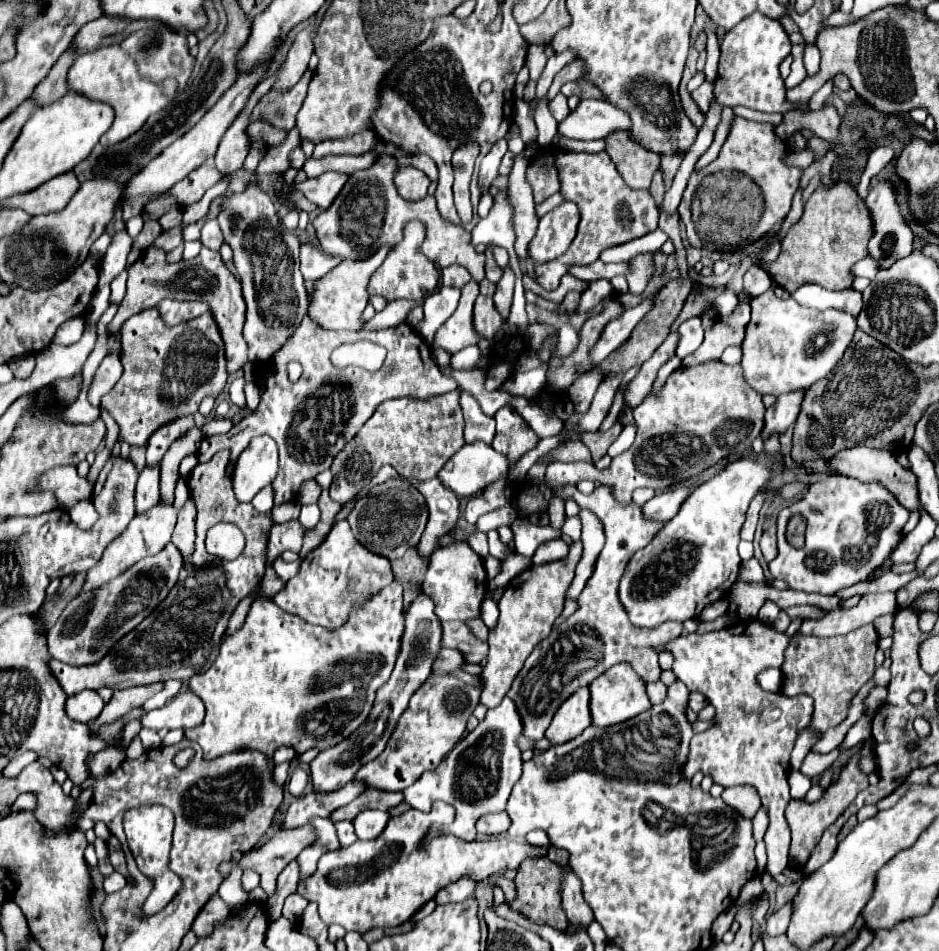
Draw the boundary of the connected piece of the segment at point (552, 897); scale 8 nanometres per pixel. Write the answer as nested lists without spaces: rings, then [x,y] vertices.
[[[528,857],[526,861],[520,863],[518,875],[516,875],[516,887],[518,887],[518,897],[510,905],[524,915],[532,917],[536,923],[548,923],[560,931],[568,927],[566,913],[562,909],[562,875],[564,875],[564,865],[552,863],[548,857]]]

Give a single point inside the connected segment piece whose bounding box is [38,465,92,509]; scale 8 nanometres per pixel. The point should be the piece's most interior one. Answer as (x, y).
(69, 488)

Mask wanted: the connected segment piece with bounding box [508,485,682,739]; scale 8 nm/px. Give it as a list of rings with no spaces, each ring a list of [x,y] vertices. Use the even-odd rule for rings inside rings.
[[[568,485],[560,491],[560,497],[572,497],[580,507],[592,509],[602,519],[606,545],[598,555],[592,577],[578,597],[576,613],[572,613],[568,619],[562,619],[552,629],[552,633],[544,641],[540,641],[540,645],[536,645],[536,649],[524,663],[524,669],[512,683],[512,689],[508,691],[508,697],[516,701],[520,715],[524,717],[524,735],[530,739],[542,739],[556,709],[576,689],[590,685],[600,673],[604,673],[604,669],[620,661],[628,661],[646,683],[658,681],[662,673],[658,665],[658,647],[674,641],[682,633],[682,625],[676,621],[668,621],[664,625],[658,625],[656,629],[632,625],[616,597],[624,565],[628,563],[632,553],[636,553],[636,549],[648,545],[648,541],[662,525],[644,519],[642,509],[636,503],[616,503],[610,495],[610,489],[604,485],[596,487],[592,495],[582,495],[576,485]]]

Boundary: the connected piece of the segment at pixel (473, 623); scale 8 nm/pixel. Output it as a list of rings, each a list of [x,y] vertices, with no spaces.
[[[481,617],[467,621],[466,624],[470,627],[470,629],[472,629],[472,633],[474,633],[474,636],[477,639],[487,642],[489,630],[482,621]]]

